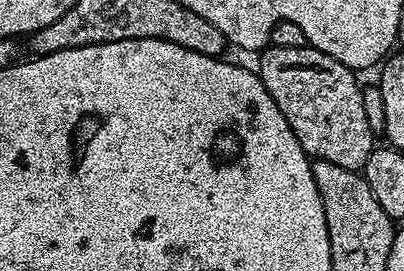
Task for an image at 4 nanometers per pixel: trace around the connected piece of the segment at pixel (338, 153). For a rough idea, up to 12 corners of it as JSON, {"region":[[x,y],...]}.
{"region":[[316,47],[258,74],[313,160],[360,171],[374,146],[357,72]]}

